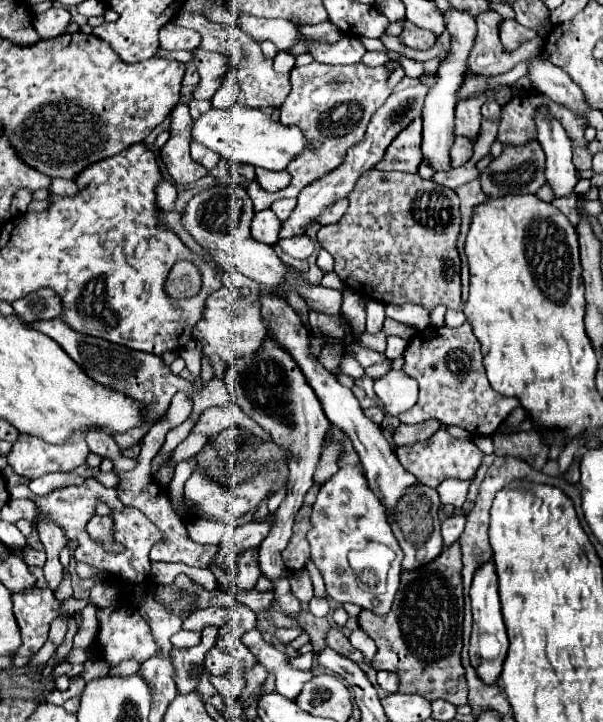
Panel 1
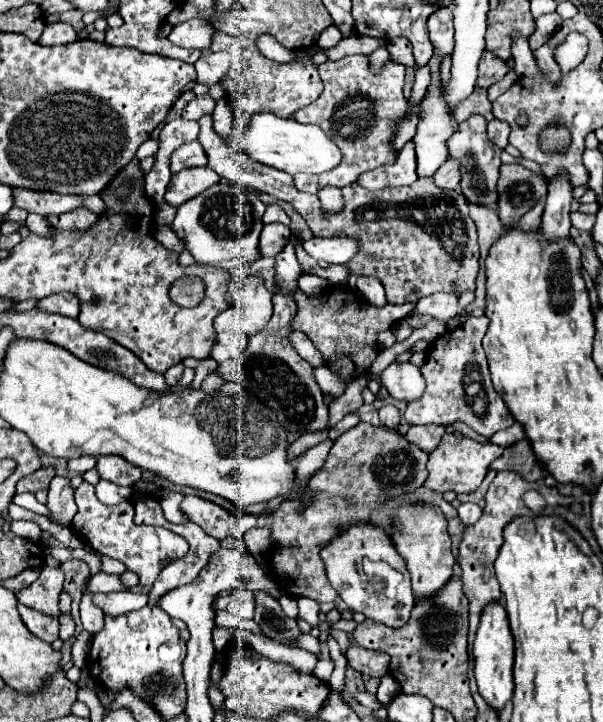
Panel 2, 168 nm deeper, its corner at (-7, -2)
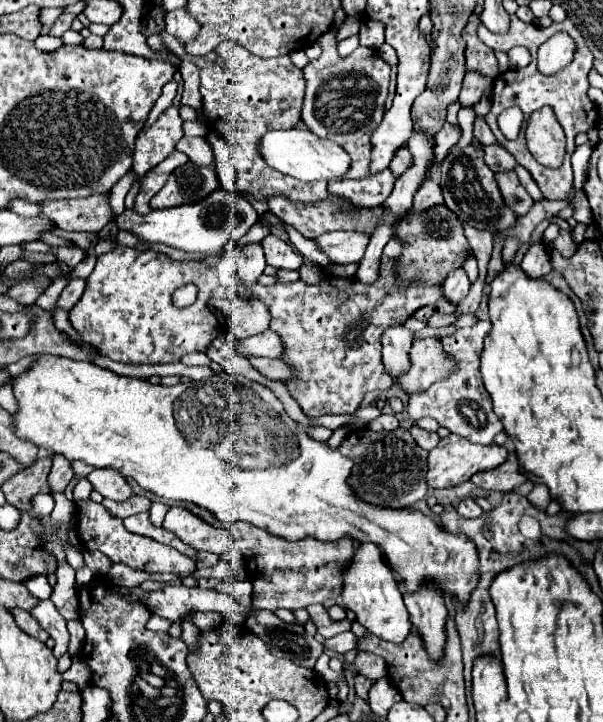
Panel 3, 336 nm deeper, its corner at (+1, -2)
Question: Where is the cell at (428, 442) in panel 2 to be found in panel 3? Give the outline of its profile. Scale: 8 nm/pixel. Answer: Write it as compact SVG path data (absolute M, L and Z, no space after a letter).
M414 425L412 429L410 429L410 433L412 433L412 437L414 437L414 441L422 447L422 449L426 449L426 451L430 451L430 449L434 449L436 445L438 445L438 433L430 433L430 431L426 431L426 429L420 429L418 425Z

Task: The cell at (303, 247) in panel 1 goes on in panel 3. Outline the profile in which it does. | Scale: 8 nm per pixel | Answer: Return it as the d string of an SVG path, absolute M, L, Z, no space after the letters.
M332 231L324 233L314 239L314 243L320 247L320 251L332 261L332 263L360 263L364 249L368 245L366 233L356 231Z

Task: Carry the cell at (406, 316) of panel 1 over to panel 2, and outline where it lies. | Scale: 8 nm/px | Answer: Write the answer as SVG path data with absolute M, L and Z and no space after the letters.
M436 293L430 297L424 297L416 303L416 313L424 313L424 315L432 315L438 321L448 321L454 315L458 315L460 307L458 307L458 295L454 293Z

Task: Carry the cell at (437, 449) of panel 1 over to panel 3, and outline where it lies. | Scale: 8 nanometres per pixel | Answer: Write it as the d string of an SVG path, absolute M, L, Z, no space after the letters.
M448 435L448 437L440 439L438 447L432 449L430 455L428 455L426 483L428 483L430 489L448 489L448 487L462 485L474 473L498 467L506 459L506 455L508 455L508 449L506 447L500 447L500 445L476 445L476 443L466 441L460 435Z

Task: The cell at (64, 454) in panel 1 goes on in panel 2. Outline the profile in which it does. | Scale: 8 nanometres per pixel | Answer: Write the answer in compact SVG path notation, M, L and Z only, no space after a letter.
M86 455L86 457L76 457L76 459L72 459L72 461L68 461L68 471L70 473L76 473L76 475L84 475L86 471L90 471L90 469L94 469L96 467L96 457L90 457L90 455Z

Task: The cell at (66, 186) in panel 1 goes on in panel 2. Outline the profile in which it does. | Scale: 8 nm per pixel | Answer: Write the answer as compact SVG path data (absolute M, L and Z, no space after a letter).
M94 195L94 197L82 197L86 207L94 213L94 215L102 215L106 211L106 203L100 199L100 195Z

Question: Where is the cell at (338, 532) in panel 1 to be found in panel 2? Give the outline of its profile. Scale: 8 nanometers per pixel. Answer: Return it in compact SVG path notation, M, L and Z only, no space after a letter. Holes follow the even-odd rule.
M352 525L350 529L342 531L328 547L322 549L322 559L326 565L326 575L332 583L332 587L338 591L342 601L348 605L350 611L360 611L368 619L374 619L378 623L384 623L392 629L398 629L408 623L410 611L414 607L414 595L408 579L408 569L404 567L404 559L398 555L392 539L386 535L384 529L372 527L372 525ZM368 557L372 561L386 561L392 569L402 573L402 587L396 587L396 595L388 597L384 591L374 593L374 583L372 579L364 573L362 569L362 559Z

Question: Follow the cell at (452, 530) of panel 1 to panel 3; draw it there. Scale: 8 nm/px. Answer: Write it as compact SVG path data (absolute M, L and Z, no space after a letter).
M468 497L456 505L456 513L462 517L478 517L478 515L482 515L482 509L474 503L474 499Z

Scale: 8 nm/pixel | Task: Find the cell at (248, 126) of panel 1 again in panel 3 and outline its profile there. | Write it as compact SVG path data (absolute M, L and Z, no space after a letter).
M272 129L264 133L264 137L260 137L258 151L270 167L300 181L340 179L350 167L350 157L340 145L316 137L308 129Z

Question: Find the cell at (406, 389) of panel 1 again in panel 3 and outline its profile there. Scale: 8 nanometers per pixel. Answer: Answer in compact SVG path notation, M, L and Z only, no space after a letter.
M402 325L392 327L382 335L384 369L388 371L388 375L392 375L394 381L398 381L398 377L404 375L404 371L408 371L410 345L412 345L412 331L404 329Z

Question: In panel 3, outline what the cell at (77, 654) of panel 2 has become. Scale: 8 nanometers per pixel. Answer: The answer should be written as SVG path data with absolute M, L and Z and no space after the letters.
M68 621L68 631L70 631L70 647L68 647L68 655L74 657L80 647L84 645L84 637L86 637L86 631L82 627L80 621Z

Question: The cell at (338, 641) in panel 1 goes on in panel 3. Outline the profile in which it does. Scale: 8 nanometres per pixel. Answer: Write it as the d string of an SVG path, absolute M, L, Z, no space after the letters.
M358 651L356 659L354 659L354 667L360 675L372 679L372 681L378 681L386 675L386 663L382 657L376 657L368 651Z

